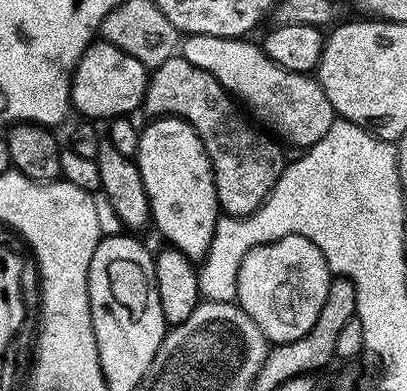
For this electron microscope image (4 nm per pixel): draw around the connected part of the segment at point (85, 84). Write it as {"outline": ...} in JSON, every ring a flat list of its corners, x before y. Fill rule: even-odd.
{"outline":[[97,39,88,45,76,63,72,75,71,107,81,112,81,117,92,122,111,121,117,117,131,117,135,108,139,109,144,102,148,89,149,69,145,68,138,58,130,58,126,50,118,50,104,39]]}

